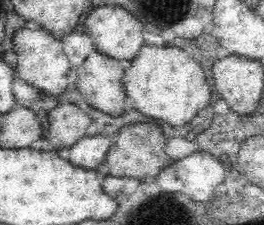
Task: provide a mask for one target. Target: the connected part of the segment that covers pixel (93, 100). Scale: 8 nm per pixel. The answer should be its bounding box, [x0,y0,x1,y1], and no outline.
[76,50,127,116]

